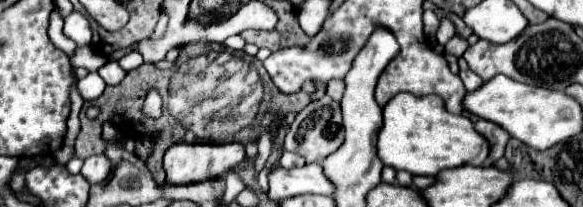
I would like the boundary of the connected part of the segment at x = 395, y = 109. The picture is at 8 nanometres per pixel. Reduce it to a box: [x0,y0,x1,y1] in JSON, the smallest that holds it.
[378,93,490,175]

